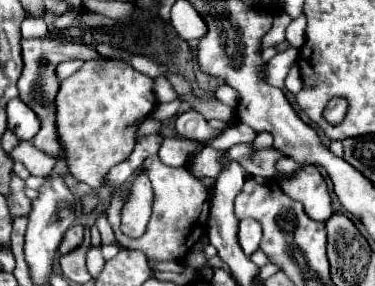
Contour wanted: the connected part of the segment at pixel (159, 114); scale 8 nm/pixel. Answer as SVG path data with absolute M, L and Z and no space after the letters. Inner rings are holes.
M175 99L169 103L158 103L156 109L144 121L148 119L159 121L171 119L178 112L180 105L181 101L179 99Z

